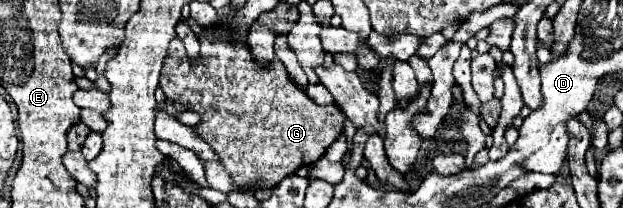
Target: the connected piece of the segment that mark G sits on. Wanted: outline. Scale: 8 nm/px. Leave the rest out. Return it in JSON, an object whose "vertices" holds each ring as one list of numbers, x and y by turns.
{"vertices":[[216,25,208,27,198,35,198,41,202,45,202,59,198,65,192,65,192,61,186,55,186,49,180,39,170,41,168,55,164,59,162,75,160,75,160,87,164,95,180,105,186,105,188,109,196,111,202,121,194,127,194,133,204,139,216,157,220,159,222,167,232,177,232,183,240,189,274,189,284,177,294,175,296,169,316,163,324,151,330,147,332,141,336,141,342,135,342,127,346,121,346,115,340,111,336,103,332,105,318,105,314,103,302,87,298,87,284,63,274,57,272,63,260,65,246,43,246,35,238,35,228,25]]}

